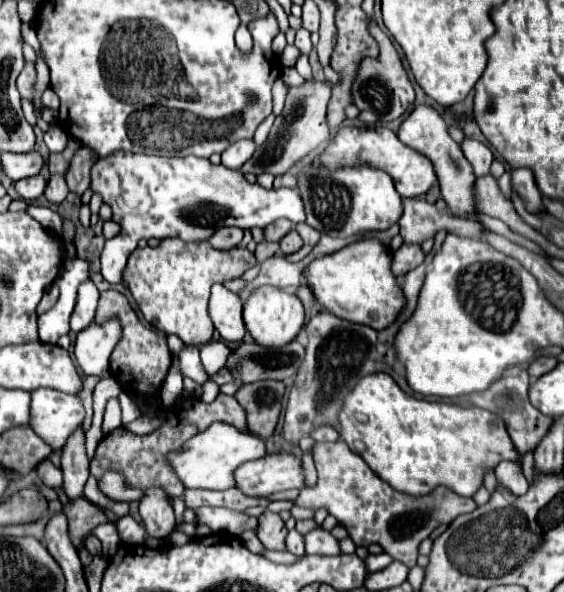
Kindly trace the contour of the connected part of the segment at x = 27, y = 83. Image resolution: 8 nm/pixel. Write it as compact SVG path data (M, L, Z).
M25 61L25 67L17 77L17 83L19 83L21 97L27 97L29 101L33 97L33 81L35 81L35 65L31 61Z

